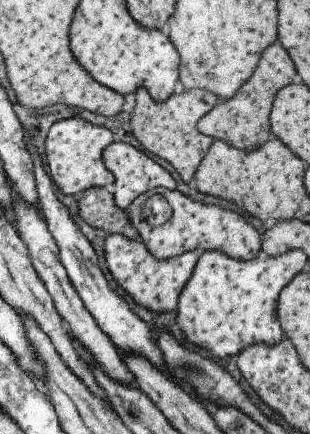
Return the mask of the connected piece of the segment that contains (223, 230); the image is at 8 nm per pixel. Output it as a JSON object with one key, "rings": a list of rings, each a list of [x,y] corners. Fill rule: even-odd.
{"rings":[[[163,187],[149,189],[132,200],[132,203],[125,210],[125,214],[132,227],[138,232],[142,245],[157,260],[170,259],[187,251],[199,249],[202,252],[204,250],[216,250],[228,257],[246,261],[256,258],[258,250],[261,249],[261,235],[240,215],[226,209],[220,209],[215,205],[205,205],[192,201],[177,190],[169,190]],[[154,193],[158,193],[160,197],[164,197],[168,201],[172,213],[170,213],[170,219],[166,223],[150,227],[142,219],[142,207],[144,207],[144,201],[148,197],[152,197]]]}

